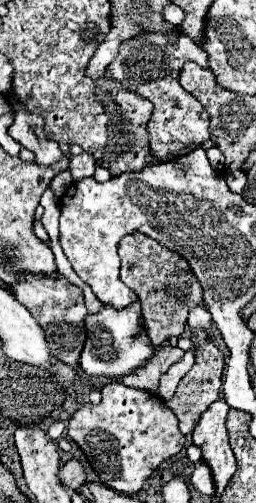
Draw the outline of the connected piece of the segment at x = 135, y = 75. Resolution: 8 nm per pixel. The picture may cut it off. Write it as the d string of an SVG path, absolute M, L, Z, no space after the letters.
M146 33L138 35L138 39L130 39L130 43L122 43L118 59L114 59L114 63L110 63L106 69L108 75L126 85L126 89L136 91L154 103L154 115L148 123L148 133L150 149L156 159L178 157L186 147L200 145L210 139L210 115L204 111L202 103L198 103L194 95L186 95L178 83L178 71L186 61L194 61L203 68L209 68L208 53L188 35L180 35L176 41L168 41L162 35Z

